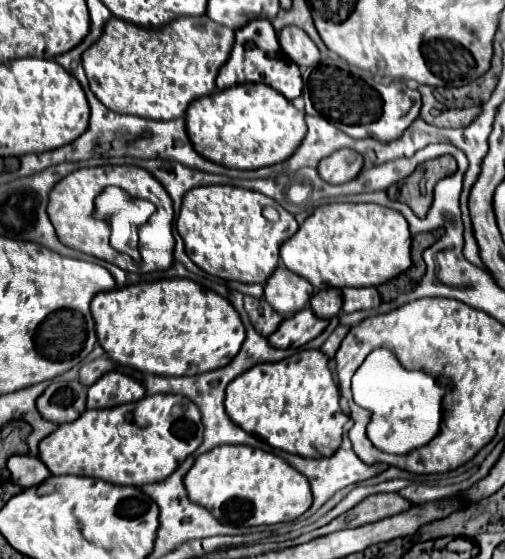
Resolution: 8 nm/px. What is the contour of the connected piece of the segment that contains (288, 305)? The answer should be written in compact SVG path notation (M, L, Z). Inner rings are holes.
M279 265L265 283L265 299L281 315L293 315L295 311L301 311L311 299L313 291L315 289L307 279L291 273L283 265Z

